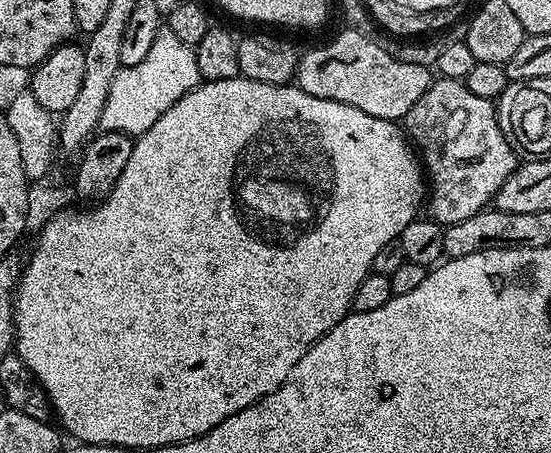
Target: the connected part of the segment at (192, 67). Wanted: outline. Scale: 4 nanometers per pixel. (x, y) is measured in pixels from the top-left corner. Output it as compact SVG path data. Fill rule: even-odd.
M169 29L158 31L144 61L131 67L122 66L116 73L112 89L108 89L108 101L104 101L104 113L100 113L98 131L119 131L131 137L144 134L184 97L184 93L197 87L201 79L194 48L180 41Z

